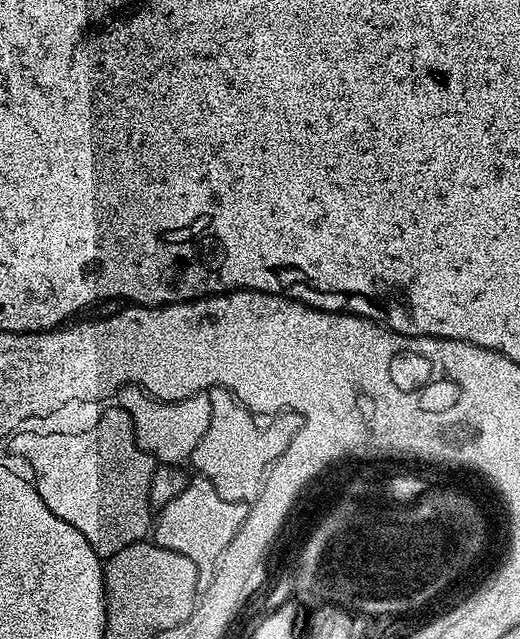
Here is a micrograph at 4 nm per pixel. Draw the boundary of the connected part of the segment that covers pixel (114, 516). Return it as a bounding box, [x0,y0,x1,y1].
[16,404,158,556]

